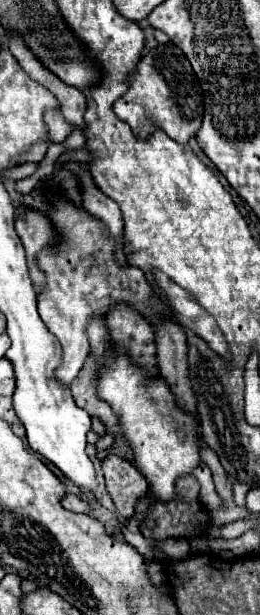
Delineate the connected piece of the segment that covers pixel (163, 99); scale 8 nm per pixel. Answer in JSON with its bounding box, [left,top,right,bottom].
[114,44,204,144]

